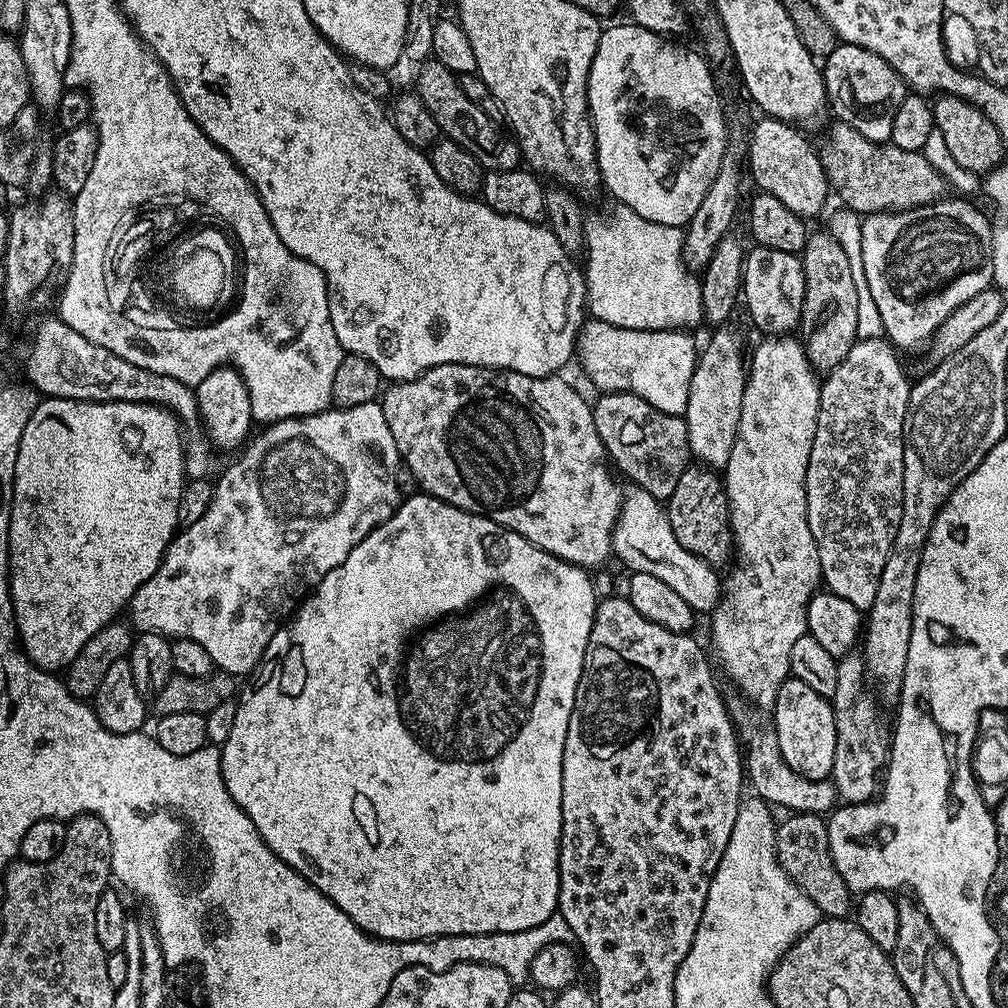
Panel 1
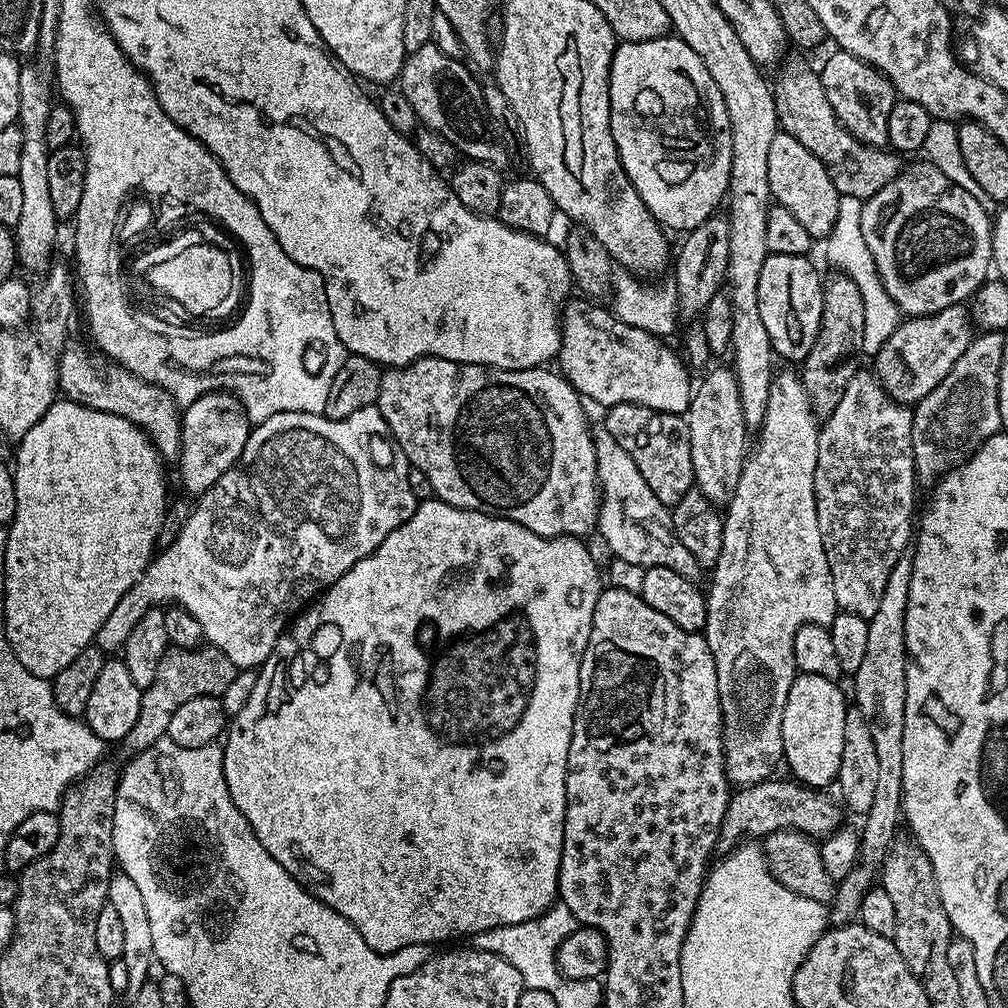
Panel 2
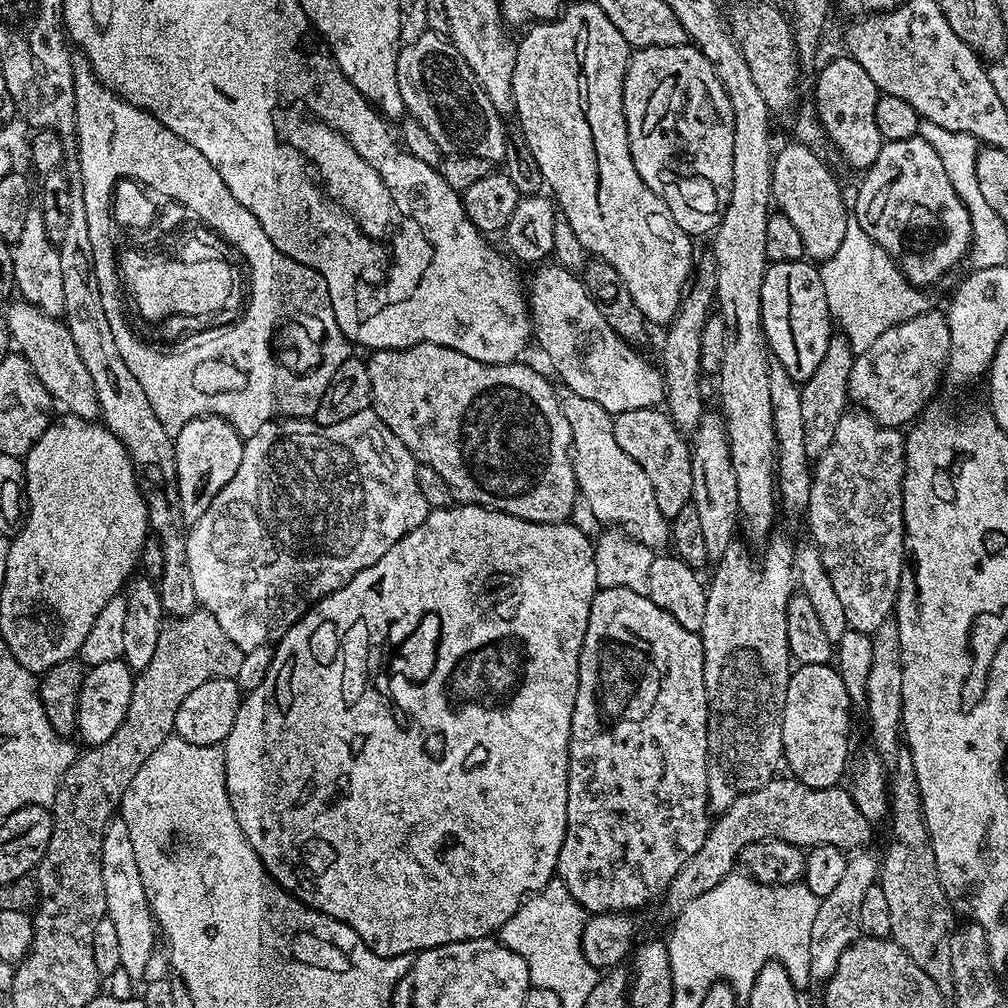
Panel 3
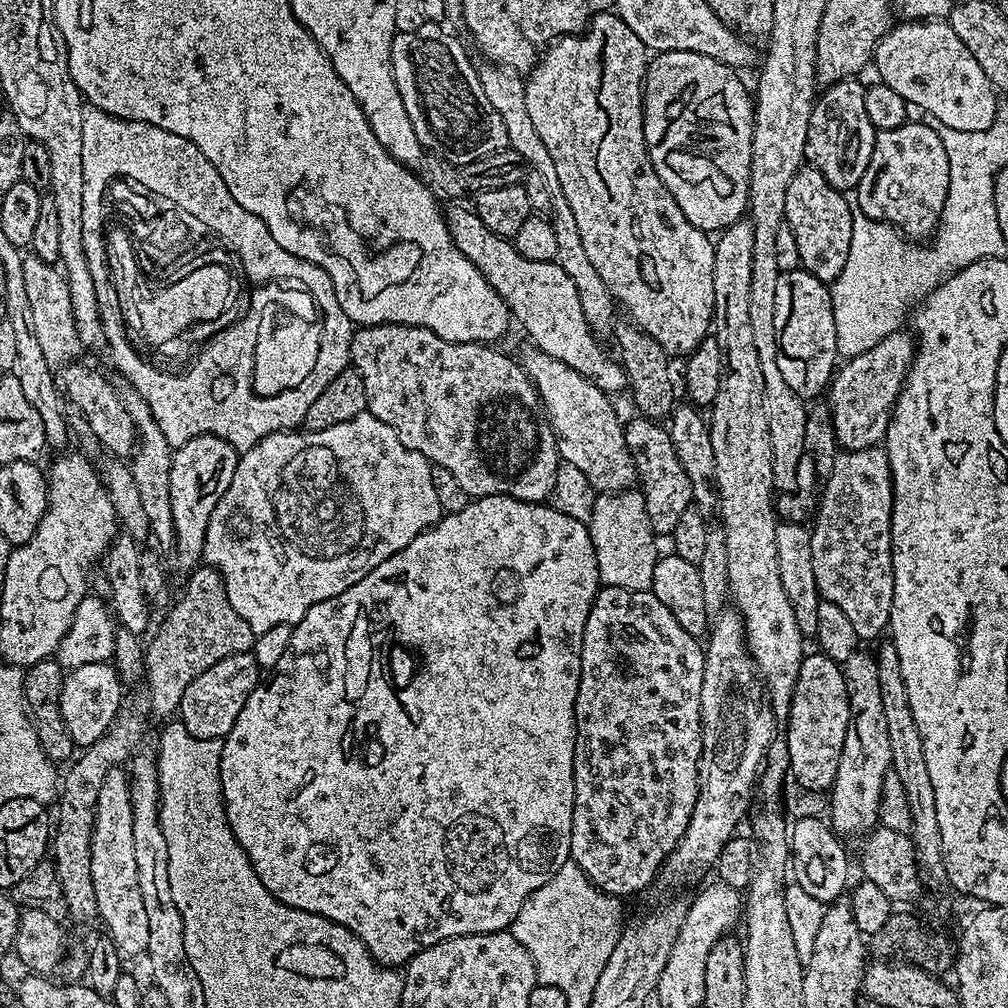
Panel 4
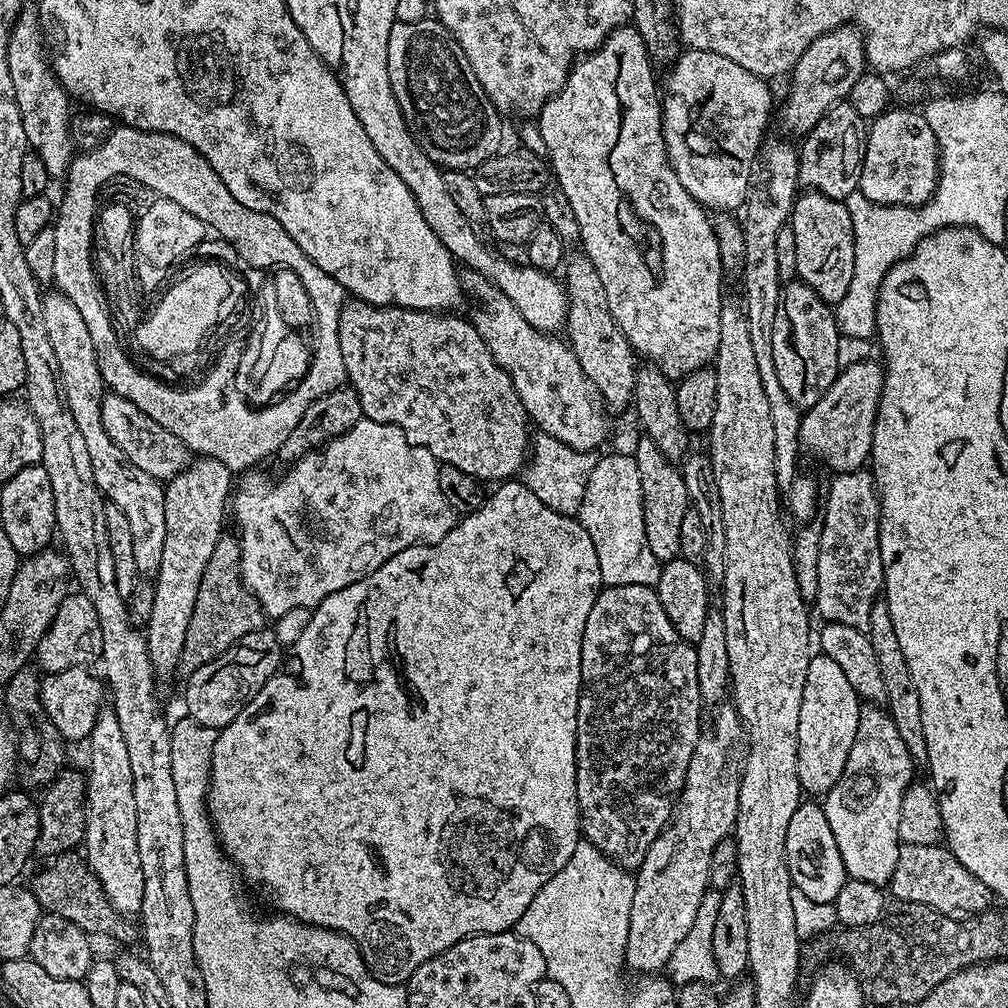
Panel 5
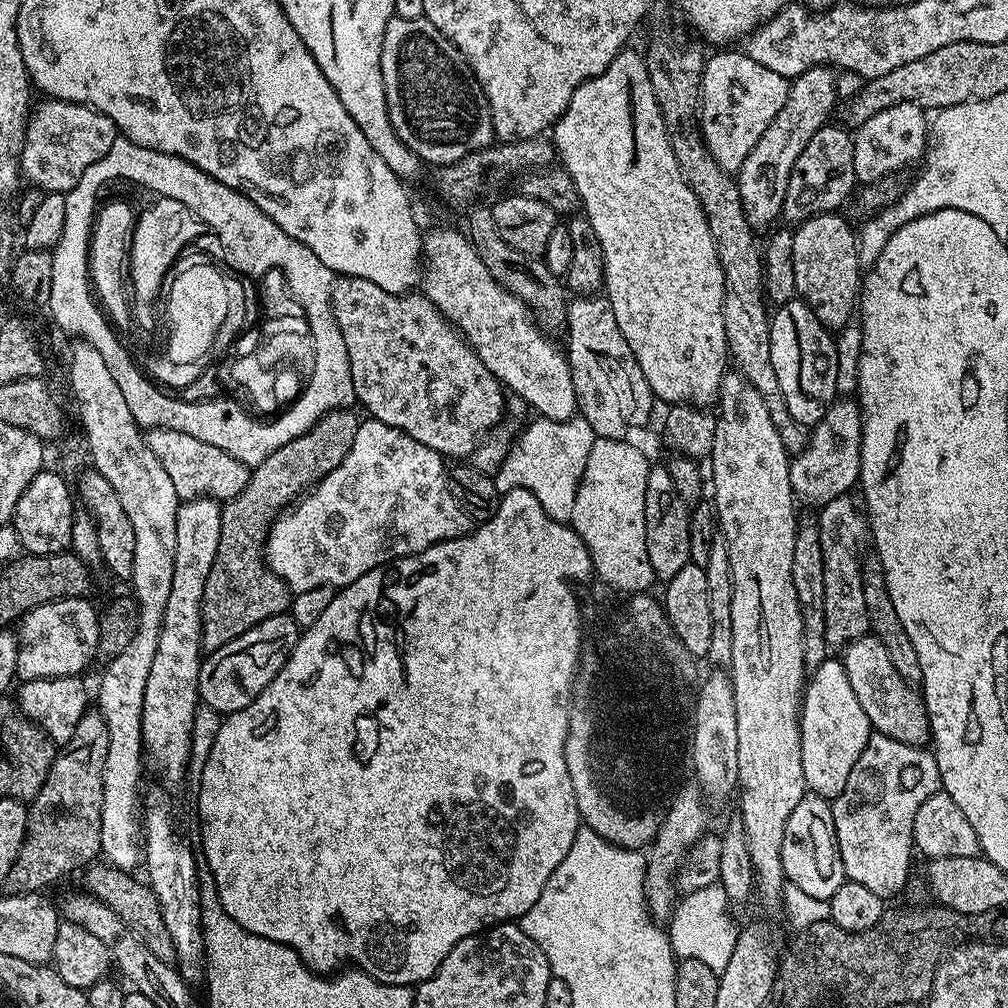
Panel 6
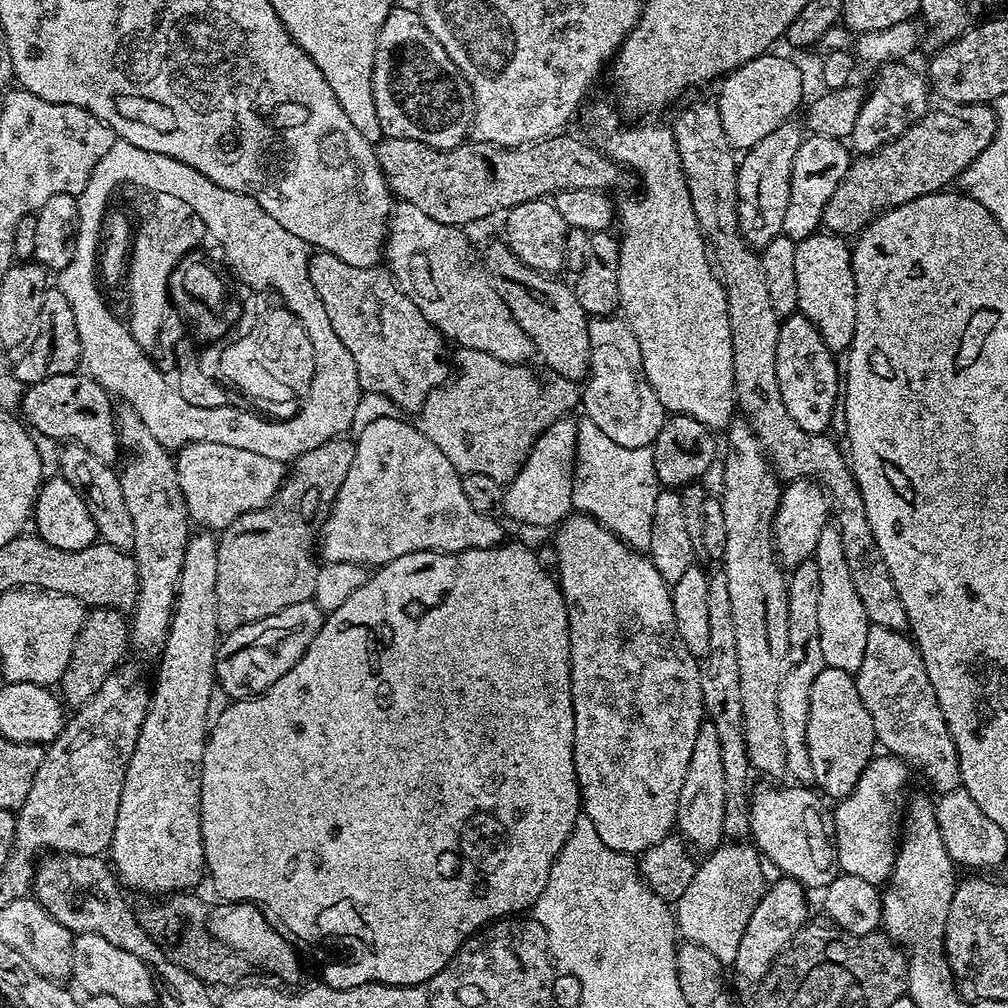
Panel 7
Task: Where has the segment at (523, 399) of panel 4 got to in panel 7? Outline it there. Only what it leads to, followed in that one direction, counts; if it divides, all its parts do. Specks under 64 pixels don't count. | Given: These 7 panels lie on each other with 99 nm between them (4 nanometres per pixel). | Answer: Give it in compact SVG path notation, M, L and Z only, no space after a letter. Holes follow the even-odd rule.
M313 251L308 258L310 282L314 290L318 290L318 298L326 306L326 314L330 317L330 326L334 326L334 334L342 341L342 346L350 350L350 358L354 358L354 366L358 366L358 382L364 392L382 394L391 400L397 409L415 413L424 405L424 399L435 388L445 383L450 376L450 364L444 361L446 341L430 322L426 322L422 310L402 294L395 280L383 267L373 266L359 268L342 262L329 252Z

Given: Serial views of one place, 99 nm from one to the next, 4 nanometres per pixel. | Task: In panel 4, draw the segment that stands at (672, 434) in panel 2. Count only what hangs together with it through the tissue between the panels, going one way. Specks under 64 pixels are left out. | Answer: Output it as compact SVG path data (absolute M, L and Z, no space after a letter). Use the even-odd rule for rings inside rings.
M637 415L635 419L624 424L626 446L636 467L639 483L644 483L644 509L652 531L657 537L667 537L674 530L674 526L678 526L680 515L693 507L690 478L686 478L686 470L682 470L678 454L674 454L674 442L670 442L667 427L663 423L649 420L646 416Z

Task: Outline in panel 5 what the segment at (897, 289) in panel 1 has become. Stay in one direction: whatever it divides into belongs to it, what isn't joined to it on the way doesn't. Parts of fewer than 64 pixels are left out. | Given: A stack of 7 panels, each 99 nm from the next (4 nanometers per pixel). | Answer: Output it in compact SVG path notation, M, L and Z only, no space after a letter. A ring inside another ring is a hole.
M895 108L867 125L858 190L865 200L875 204L919 208L931 198L940 181L940 148L936 145L934 130L930 130L930 122L926 122L923 111Z

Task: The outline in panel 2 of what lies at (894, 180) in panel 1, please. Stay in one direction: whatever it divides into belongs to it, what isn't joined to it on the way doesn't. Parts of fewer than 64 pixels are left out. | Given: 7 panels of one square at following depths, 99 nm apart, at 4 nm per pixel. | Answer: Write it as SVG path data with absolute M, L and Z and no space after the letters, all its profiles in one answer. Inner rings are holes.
M788 54L783 57L782 63L775 69L776 81L773 79L770 84L772 96L776 99L779 131L790 134L790 138L798 138L798 142L802 142L802 146L806 146L806 150L810 150L810 154L814 154L814 158L826 166L826 174L830 174L830 182L834 182L841 196L858 198L861 202L870 199L900 173L901 157L887 147L875 148L873 144L863 144L854 138L854 134L850 134L850 130L846 130L846 126L834 114L819 71L808 65L804 57L807 55L796 55L800 56Z

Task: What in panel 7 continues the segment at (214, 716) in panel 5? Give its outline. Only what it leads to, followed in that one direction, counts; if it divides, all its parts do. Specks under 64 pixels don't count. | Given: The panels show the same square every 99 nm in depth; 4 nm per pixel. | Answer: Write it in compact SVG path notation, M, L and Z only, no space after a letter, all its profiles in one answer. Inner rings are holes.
M307 600L286 606L286 610L270 614L270 618L262 618L250 626L227 633L219 641L216 650L215 683L227 694L229 701L259 696L274 686L282 674L290 671L300 661L302 654L306 654L310 642L314 642L324 624L324 618L325 613L320 611L320 607L312 600Z

